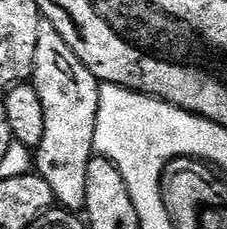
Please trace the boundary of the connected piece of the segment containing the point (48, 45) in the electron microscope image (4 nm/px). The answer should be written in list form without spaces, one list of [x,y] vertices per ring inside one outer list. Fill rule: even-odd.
[[[41,21],[39,24],[39,44],[35,44],[35,64],[31,85],[39,92],[39,100],[43,104],[43,116],[45,128],[43,128],[43,140],[35,150],[35,170],[43,180],[51,187],[51,192],[58,207],[70,212],[81,212],[85,209],[87,200],[87,164],[95,156],[93,145],[95,144],[95,120],[99,112],[99,92],[101,86],[97,77],[85,67],[83,60],[71,52],[67,40],[55,32],[50,22]]]

